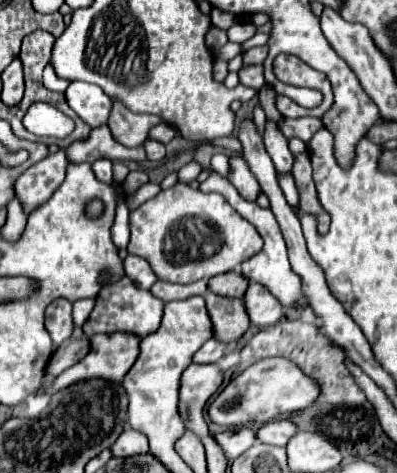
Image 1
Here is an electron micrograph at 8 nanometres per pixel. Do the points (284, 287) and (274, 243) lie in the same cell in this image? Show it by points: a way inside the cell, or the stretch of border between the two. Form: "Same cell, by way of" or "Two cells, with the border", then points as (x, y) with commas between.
Same cell, by way of (282, 264)

